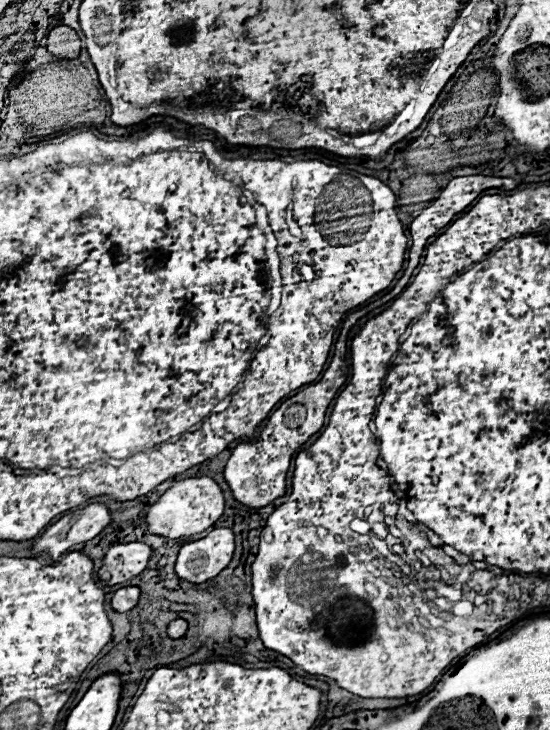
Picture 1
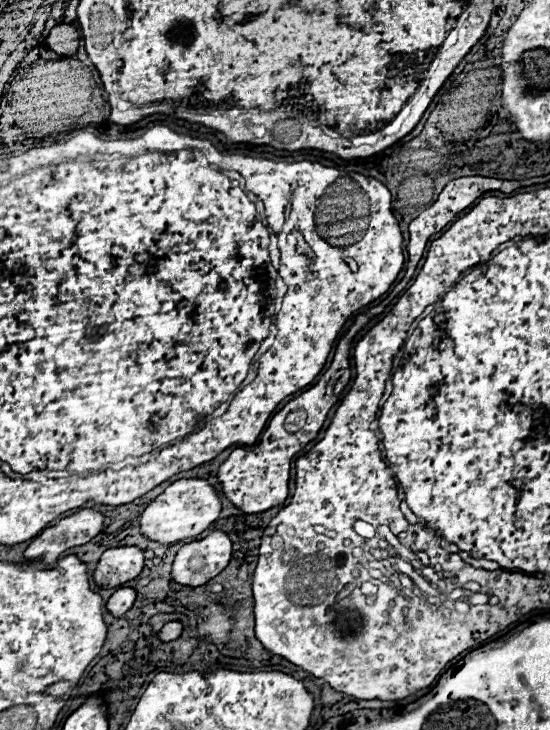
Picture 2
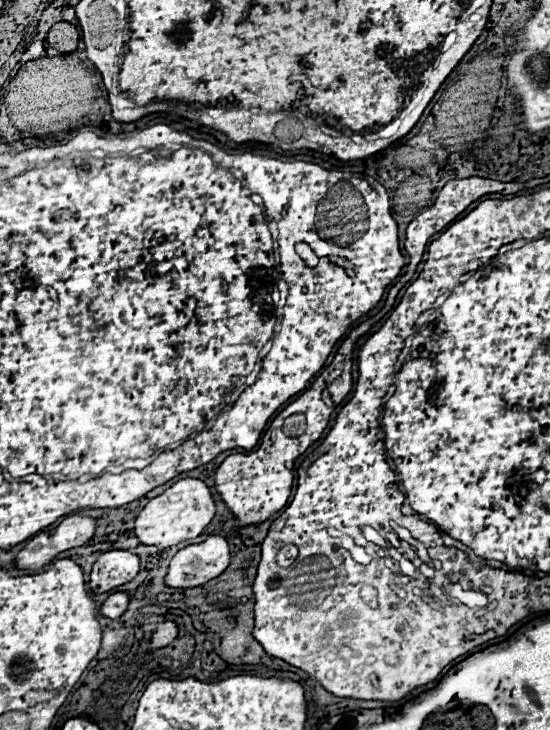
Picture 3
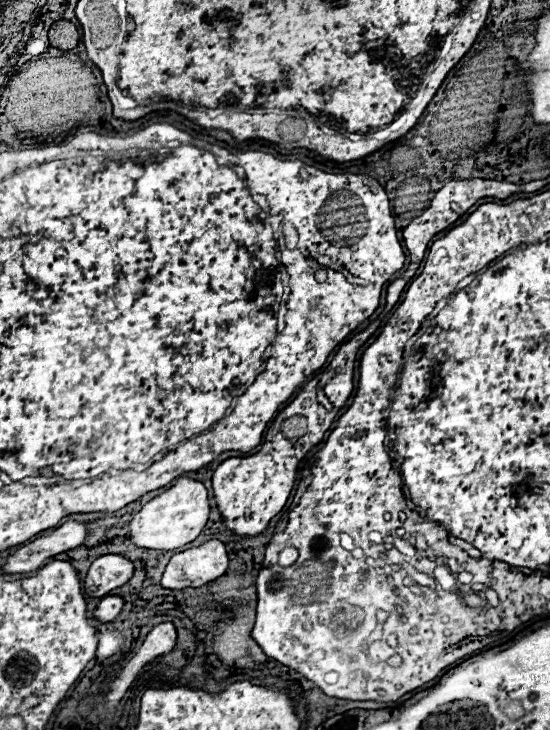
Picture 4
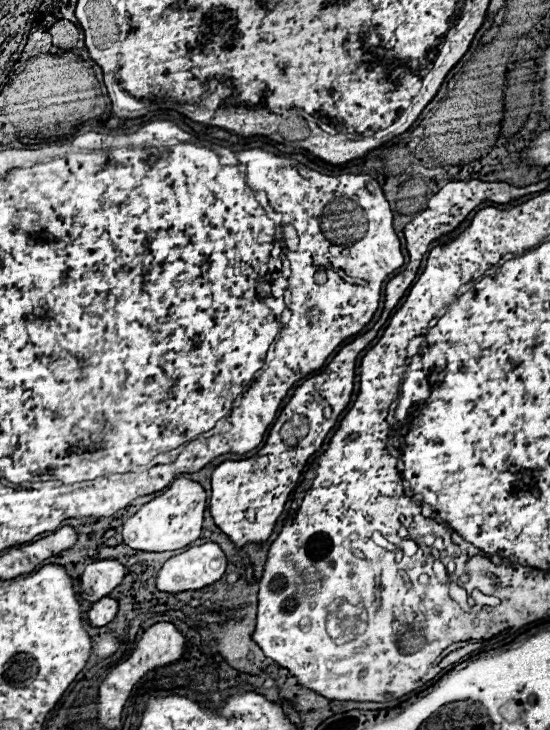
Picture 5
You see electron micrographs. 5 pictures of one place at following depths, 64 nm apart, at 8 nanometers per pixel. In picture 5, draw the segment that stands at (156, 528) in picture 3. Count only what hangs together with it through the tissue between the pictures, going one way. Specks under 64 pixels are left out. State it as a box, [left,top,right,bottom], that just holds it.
[122,478,206,552]

